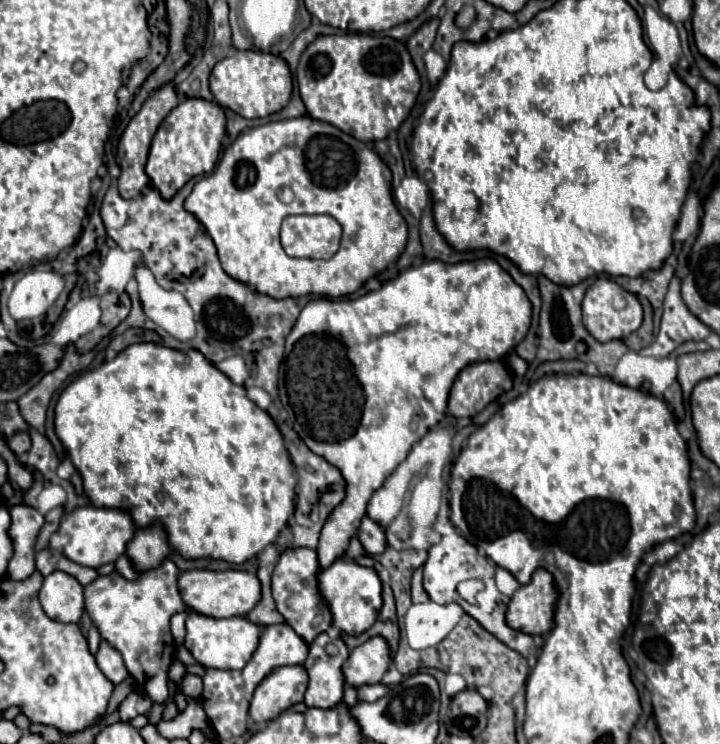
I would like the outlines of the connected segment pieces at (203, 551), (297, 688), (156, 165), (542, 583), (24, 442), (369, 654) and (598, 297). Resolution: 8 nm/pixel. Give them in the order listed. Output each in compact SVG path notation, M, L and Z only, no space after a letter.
M136 343L126 347L124 351L118 353L118 357L114 357L108 363L102 363L98 369L80 375L60 393L54 421L56 421L56 435L66 447L74 467L78 469L84 483L84 491L90 497L90 501L96 507L122 507L124 511L130 511L138 527L148 527L150 523L160 521L166 527L166 533L170 535L170 545L186 559L212 557L212 559L224 559L228 563L244 563L262 553L264 547L272 545L278 533L286 527L290 515L294 513L296 477L292 477L294 473L290 455L284 447L284 439L278 427L274 425L272 417L266 411L262 411L256 403L252 403L246 397L246 389L242 385L232 383L196 349L176 351L156 343Z
M302 665L274 669L262 679L262 683L254 691L248 711L250 719L262 725L278 717L284 709L302 703L306 683L308 683L308 675Z
M186 97L178 103L170 115L160 123L146 165L146 173L164 199L170 199L192 177L210 173L218 161L222 149L222 137L226 133L226 113L216 101L200 97Z
M536 569L528 585L510 597L506 609L506 623L526 635L546 635L554 627L554 605L556 605L554 579L546 569Z
M16 433L14 437L10 437L8 439L8 447L14 451L14 455L22 455L22 453L26 453L28 449L30 449L30 437L28 437L28 433Z
M370 637L366 643L358 645L348 661L344 663L342 671L346 677L346 683L352 687L360 685L372 685L380 683L382 675L388 671L392 657L390 647L384 637Z
M596 279L584 295L582 321L588 333L602 343L612 339L624 339L642 325L642 305L636 295L630 295L630 291L618 287L614 281Z

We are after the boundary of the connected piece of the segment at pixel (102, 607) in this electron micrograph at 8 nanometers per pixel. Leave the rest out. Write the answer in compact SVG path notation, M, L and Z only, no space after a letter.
M166 559L162 567L154 571L140 573L138 579L128 581L120 573L110 573L94 579L84 587L86 611L92 617L92 623L98 627L102 639L106 639L112 647L116 647L124 663L142 691L156 703L164 703L168 699L168 667L174 661L176 643L170 633L170 617L174 613L190 613L192 609L182 601L178 591L178 575L180 569L174 561Z

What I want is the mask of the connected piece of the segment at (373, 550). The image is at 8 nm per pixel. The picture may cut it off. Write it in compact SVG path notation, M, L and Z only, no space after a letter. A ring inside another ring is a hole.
M364 517L362 523L360 523L360 529L358 529L358 539L362 543L362 547L370 553L370 555L378 555L386 549L386 535L384 535L384 529L372 521L370 517Z

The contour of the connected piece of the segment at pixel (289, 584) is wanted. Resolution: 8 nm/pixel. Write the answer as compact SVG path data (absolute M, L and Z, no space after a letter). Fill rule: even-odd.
M294 547L286 549L280 555L272 575L272 597L276 601L276 609L306 643L312 643L312 639L318 633L328 631L332 625L332 613L328 609L328 603L318 591L318 573L320 573L320 563L316 551L308 547Z

